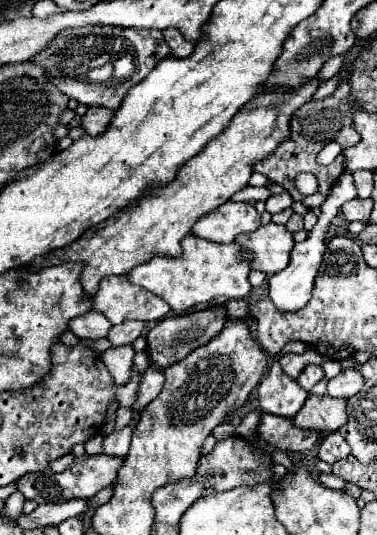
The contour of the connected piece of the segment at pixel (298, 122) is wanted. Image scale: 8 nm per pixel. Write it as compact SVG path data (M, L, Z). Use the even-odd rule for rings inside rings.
M342 80L338 84L338 88L334 90L332 96L328 96L324 100L318 100L318 102L314 102L314 100L312 102L306 102L290 118L290 140L282 142L282 146L274 154L270 154L270 158L266 158L262 162L256 162L254 164L254 172L260 172L270 182L284 186L286 192L292 196L292 200L300 200L308 208L322 206L322 202L326 200L332 184L344 172L344 156L340 154L330 166L320 166L320 164L316 164L316 154L328 142L338 142L342 148L356 146L360 142L360 136L358 136L358 132L354 130L354 124L352 124L352 108L354 106L356 104L350 98L350 86L348 86L346 80ZM300 172L312 172L318 178L318 194L308 196L308 198L298 194L298 190L294 186L294 180L296 180L296 176Z

